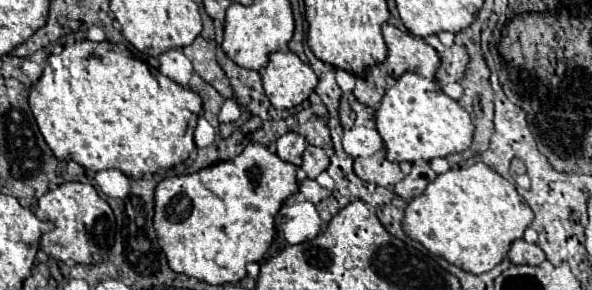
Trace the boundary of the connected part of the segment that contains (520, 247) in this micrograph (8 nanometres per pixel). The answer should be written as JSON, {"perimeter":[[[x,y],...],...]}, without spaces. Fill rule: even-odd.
{"perimeter":[[[517,239],[511,245],[509,259],[515,265],[541,265],[545,261],[545,253],[543,253],[543,249],[539,245],[527,243],[525,239]]]}

